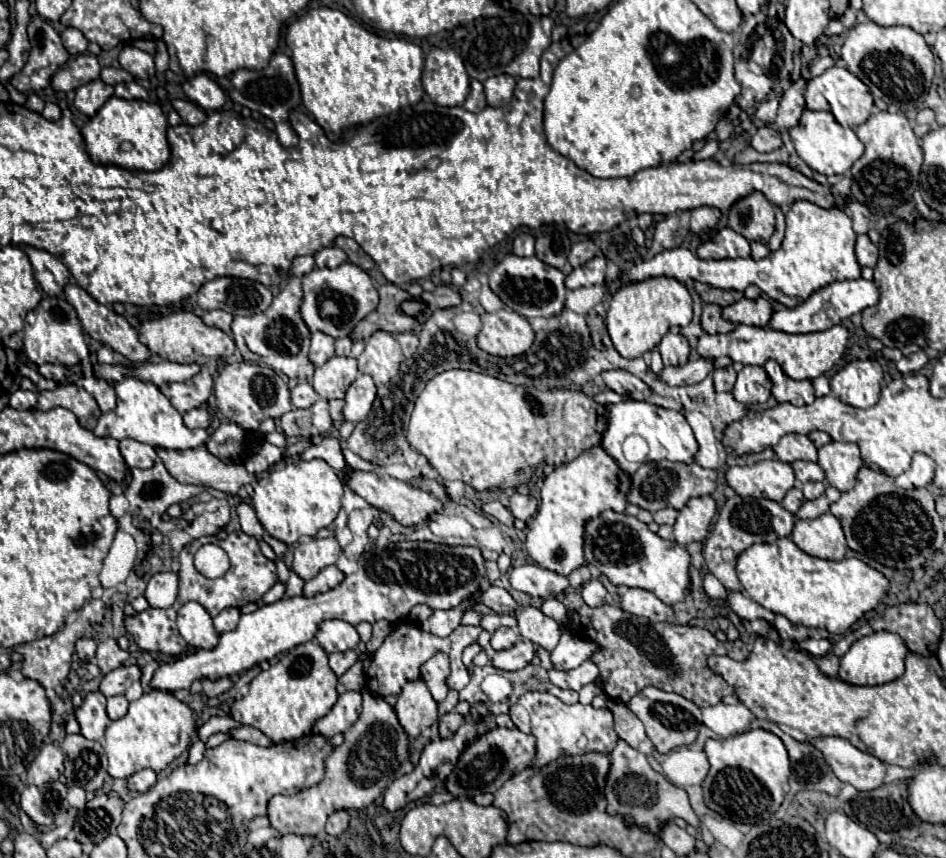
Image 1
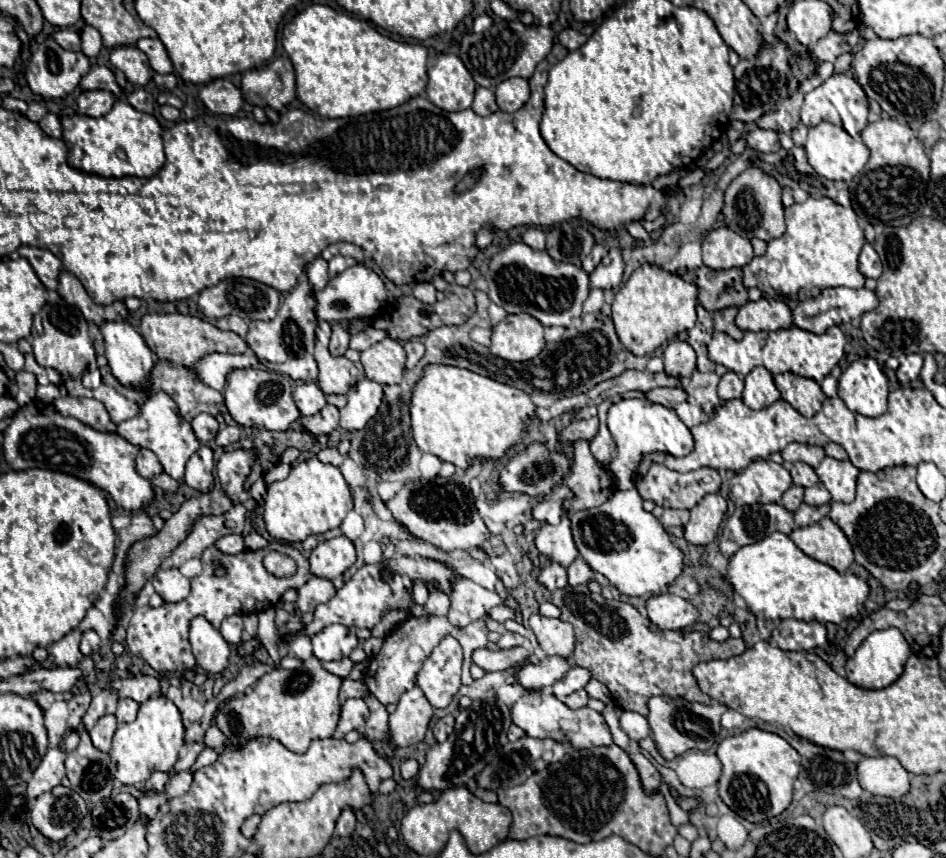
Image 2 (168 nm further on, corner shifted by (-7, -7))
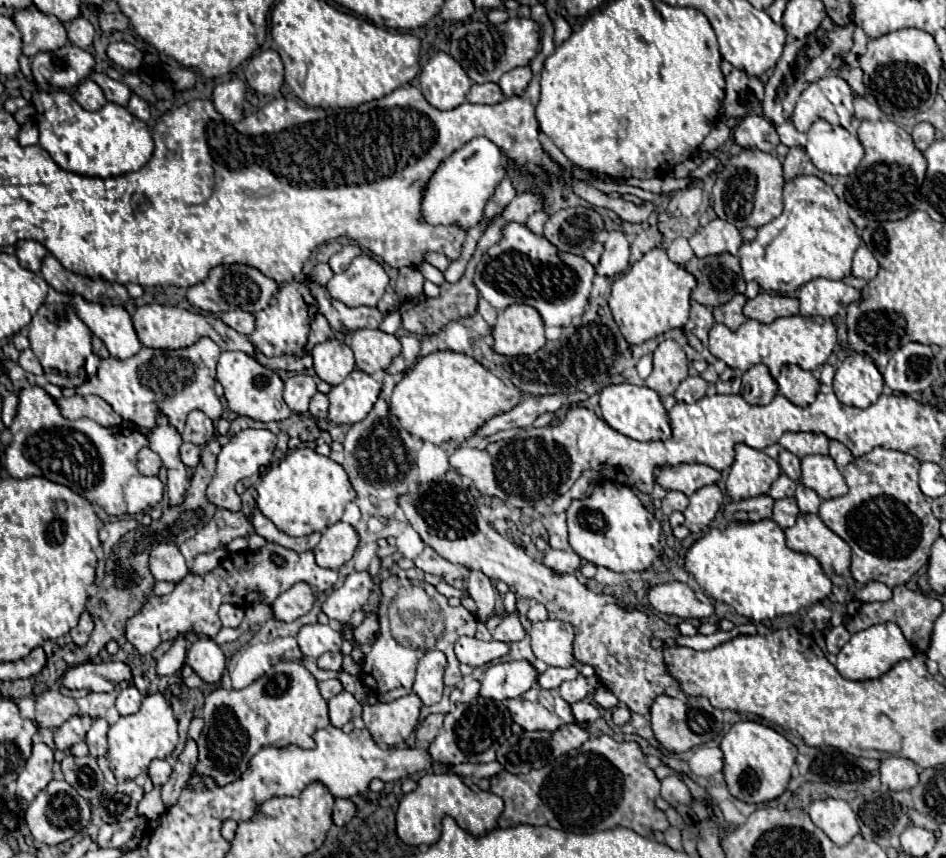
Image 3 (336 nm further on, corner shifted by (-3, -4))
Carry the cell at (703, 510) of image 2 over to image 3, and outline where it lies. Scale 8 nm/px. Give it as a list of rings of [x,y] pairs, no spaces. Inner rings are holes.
[[[706,485],[698,489],[690,497],[690,505],[684,511],[686,527],[692,533],[704,531],[710,525],[710,521],[716,517],[720,505],[722,505],[722,491],[718,489],[718,485]]]

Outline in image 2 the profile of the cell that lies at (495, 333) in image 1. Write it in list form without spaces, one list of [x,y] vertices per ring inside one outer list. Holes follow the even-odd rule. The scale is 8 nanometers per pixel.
[[[508,314],[492,326],[490,352],[508,362],[536,358],[544,348],[544,326],[528,314]]]

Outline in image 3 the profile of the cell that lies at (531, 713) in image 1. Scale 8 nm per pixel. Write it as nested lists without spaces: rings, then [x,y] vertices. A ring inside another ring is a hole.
[[[534,685],[526,693],[522,693],[520,697],[508,699],[508,709],[510,709],[514,723],[518,723],[526,731],[540,731],[540,729],[556,731],[564,723],[574,723],[570,705],[560,697],[558,689],[540,689],[538,685]]]

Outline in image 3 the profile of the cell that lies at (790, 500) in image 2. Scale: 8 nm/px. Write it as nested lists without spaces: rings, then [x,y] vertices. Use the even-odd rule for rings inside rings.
[[[780,475],[774,483],[772,483],[772,487],[770,487],[770,491],[768,491],[768,495],[772,497],[772,499],[784,499],[784,497],[794,497],[794,491],[796,491],[796,481],[792,481],[788,475]]]

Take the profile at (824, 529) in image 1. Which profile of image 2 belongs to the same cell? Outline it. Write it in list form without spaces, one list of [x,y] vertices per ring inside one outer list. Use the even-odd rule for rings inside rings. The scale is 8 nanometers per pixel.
[[[828,516],[812,526],[796,528],[790,538],[806,556],[824,562],[838,572],[846,572],[854,562],[852,546],[846,534]]]

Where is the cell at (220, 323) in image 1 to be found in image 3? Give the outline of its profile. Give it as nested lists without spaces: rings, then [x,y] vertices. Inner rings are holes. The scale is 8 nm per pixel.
[[[236,309],[236,311],[226,311],[220,315],[220,319],[236,329],[238,333],[244,333],[244,335],[250,335],[254,331],[254,315],[248,313],[248,311],[242,311],[242,309]]]

